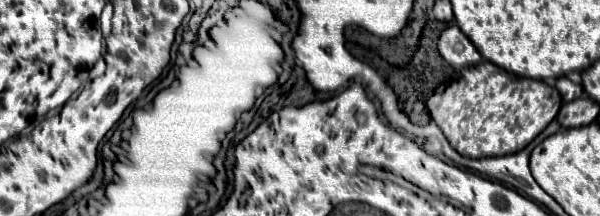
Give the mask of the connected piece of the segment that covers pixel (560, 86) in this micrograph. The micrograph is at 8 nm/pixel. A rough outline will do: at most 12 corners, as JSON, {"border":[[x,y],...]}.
{"border":[[569,78],[557,80],[563,102],[583,96],[583,86]]}

